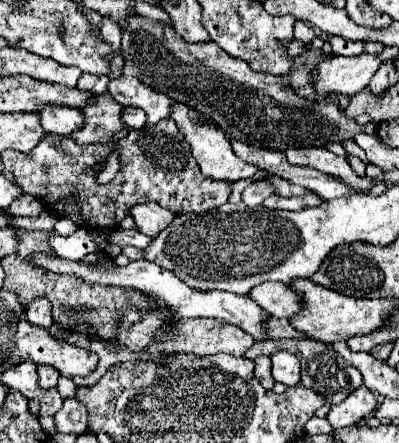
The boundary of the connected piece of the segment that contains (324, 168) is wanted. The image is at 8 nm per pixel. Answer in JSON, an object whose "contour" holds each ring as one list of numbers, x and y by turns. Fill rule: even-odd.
{"contour":[[290,148,286,152,286,156,288,156,290,164,316,168,322,174,342,180,348,188,354,188,354,192,366,192,374,184,378,184,376,180,372,180,368,176,358,176,350,168,350,164,344,156,336,156,334,152,330,152,326,148]]}

